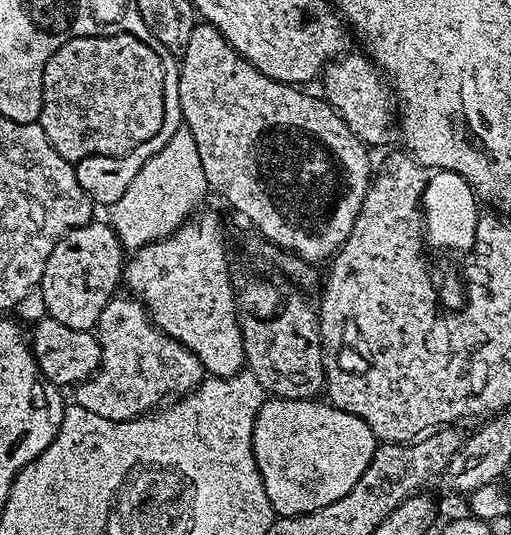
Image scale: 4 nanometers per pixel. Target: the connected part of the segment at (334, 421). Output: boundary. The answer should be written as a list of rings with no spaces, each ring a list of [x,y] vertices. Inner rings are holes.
[[[270,397],[263,402],[254,419],[254,460],[264,481],[268,501],[272,501],[275,512],[282,517],[303,515],[324,505],[332,505],[332,501],[340,501],[340,497],[344,497],[344,493],[348,493],[352,485],[360,481],[373,456],[370,426],[360,421],[360,417],[341,411],[339,407],[332,407],[329,402],[319,401],[317,398]]]

